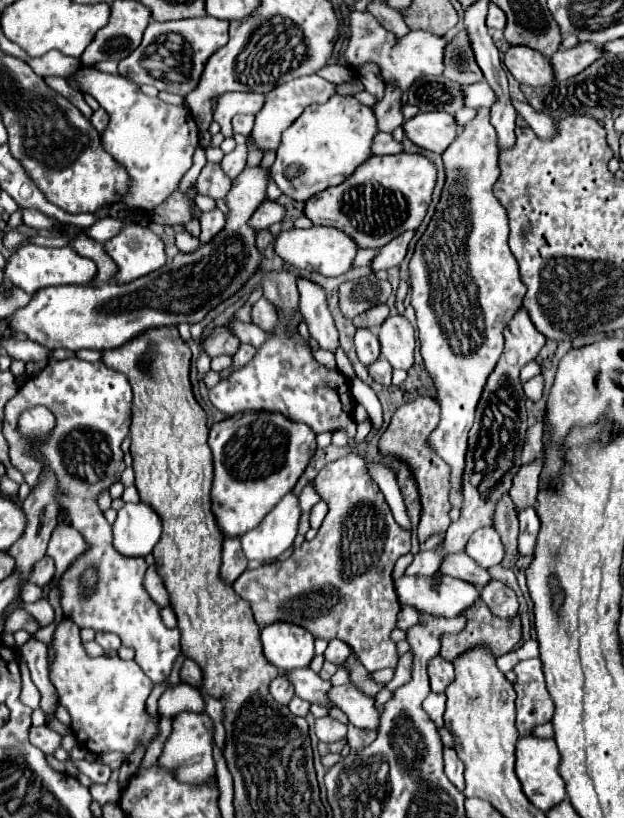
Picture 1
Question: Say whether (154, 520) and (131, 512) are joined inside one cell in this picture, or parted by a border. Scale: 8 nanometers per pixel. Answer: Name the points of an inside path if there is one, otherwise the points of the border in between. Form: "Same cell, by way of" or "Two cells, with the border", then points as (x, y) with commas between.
Same cell, by way of (143, 521)

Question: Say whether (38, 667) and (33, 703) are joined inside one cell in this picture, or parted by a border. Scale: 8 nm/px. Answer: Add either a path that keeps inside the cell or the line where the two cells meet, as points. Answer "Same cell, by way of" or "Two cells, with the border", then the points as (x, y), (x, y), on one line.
Two cells, with the border (20, 660), (28, 665), (32, 681), (39, 689), (41, 709)

